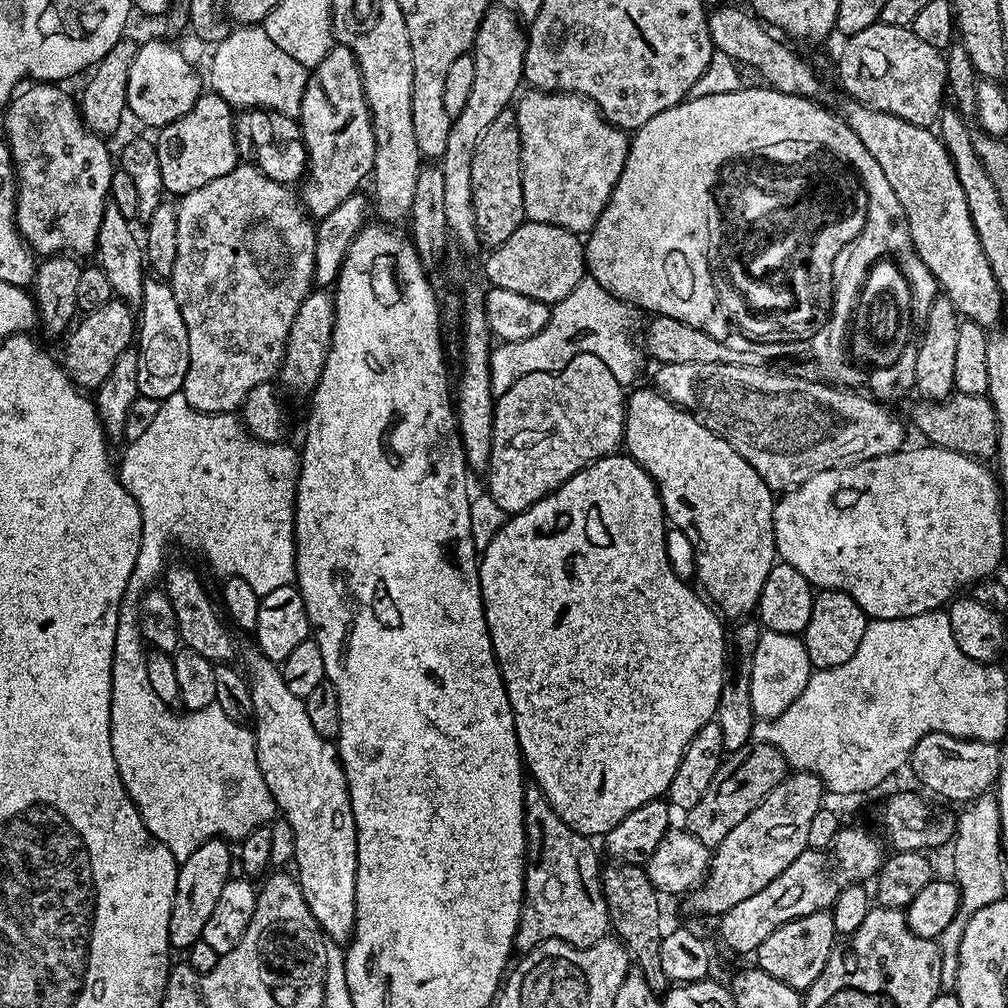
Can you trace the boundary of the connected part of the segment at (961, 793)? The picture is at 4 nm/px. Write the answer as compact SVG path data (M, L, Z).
M935 732L918 738L918 746L912 751L911 768L913 774L936 795L933 797L944 802L969 802L995 785L1000 769L1000 750L993 742L959 740L950 734Z

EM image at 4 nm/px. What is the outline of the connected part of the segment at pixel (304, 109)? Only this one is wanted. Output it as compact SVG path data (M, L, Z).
M333 46L326 58L309 71L298 123L308 151L308 171L298 200L309 217L319 218L342 206L346 198L357 195L360 183L371 177L374 166L374 130L362 74L354 54L346 46Z

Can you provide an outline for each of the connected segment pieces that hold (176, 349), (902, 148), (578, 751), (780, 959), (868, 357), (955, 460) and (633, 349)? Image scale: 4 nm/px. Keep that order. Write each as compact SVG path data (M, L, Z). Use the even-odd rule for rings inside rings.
M156 278L156 320L160 324L160 331L150 334L145 340L142 350L142 365L138 370L138 386L140 396L145 399L161 402L181 391L186 370L189 369L189 335L182 319L182 312L174 298L171 283L160 288L160 278Z
M844 98L838 107L838 115L846 127L858 134L858 142L870 150L874 162L882 166L886 182L894 186L894 194L898 194L898 202L902 202L902 210L906 214L912 239L911 251L922 258L926 270L934 274L939 291L950 298L950 302L954 302L961 317L978 322L978 326L985 330L995 329L1001 323L1000 315L1006 308L1006 301L998 290L998 282L994 282L994 270L990 270L986 250L982 250L982 242L978 242L978 230L974 230L974 222L970 218L970 206L966 206L966 190L962 190L962 182L958 182L958 170L954 170L954 162L939 135L932 128L914 126L894 114L874 110L851 98Z
M613 454L611 456L603 456L600 460L595 460L587 468L583 468L581 472L571 476L562 487L555 488L549 496L543 496L534 506L530 506L525 512L517 512L511 518L508 518L501 526L501 529L494 534L493 540L486 546L478 560L478 567L480 569L480 593L482 594L482 602L484 603L484 617L486 618L488 633L492 639L492 649L496 655L496 664L500 668L500 673L502 674L504 685L510 698L510 706L514 714L516 737L520 743L520 754L523 763L526 765L531 779L532 776L536 779L533 780L535 787L541 788L546 794L550 806L554 806L558 818L562 818L562 822L566 822L566 826L570 826L578 834L589 838L603 838L610 830L614 830L614 826L618 826L618 822L622 822L622 818L626 818L626 814L638 810L638 806L646 806L646 802L661 799L667 793L668 787L670 786L670 778L674 778L674 770L678 770L678 762L682 762L682 754L686 750L690 738L694 738L694 734L698 734L698 730L702 730L702 726L713 723L716 707L718 706L718 698L722 694L725 666L724 645L726 643L726 624L724 628L723 622L725 623L725 621L722 619L721 613L695 587L692 589L672 569L672 560L668 557L668 536L664 533L664 524L666 528L664 507L660 501L660 492L656 489L655 482L652 481L652 475L642 465L637 464L631 456L627 454Z
M825 910L794 918L778 926L778 930L774 930L774 934L770 934L770 938L766 938L766 942L762 942L762 946L756 948L754 959L763 972L770 974L770 978L778 978L778 982L786 982L786 986L797 990L806 990L814 986L814 978L822 974L837 944L838 933L834 926L834 918L831 911Z
M877 262L869 268L850 321L851 359L869 369L890 366L890 362L894 362L894 358L898 358L898 354L902 354L902 350L910 343L911 336L908 335L914 325L912 286L900 271L899 263L888 263Z
M935 446L926 448L905 447L898 452L891 452L878 458L863 460L845 468L822 470L811 476L806 482L783 493L775 501L772 510L774 534L776 535L776 554L783 563L794 566L802 578L806 578L817 589L833 588L839 592L850 594L854 602L873 620L893 620L894 618L910 618L918 614L935 612L943 609L957 595L959 588L967 589L977 580L986 580L1000 564L1004 556L1004 520L1000 517L1001 485L994 475L993 469L979 459L972 459L966 454Z
M586 274L572 293L551 305L546 326L538 334L534 334L534 338L509 344L500 342L493 347L490 358L493 397L506 394L506 390L510 390L510 386L514 386L518 378L526 378L526 374L560 372L566 362L570 362L578 354L594 354L594 358L602 358L618 383L635 385L635 380L644 368L646 353L638 343L638 324L636 328L632 312L634 313L633 305L618 299L613 292L607 292L602 286L598 286L594 277Z

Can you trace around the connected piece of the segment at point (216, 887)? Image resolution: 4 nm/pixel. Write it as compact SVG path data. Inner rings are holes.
M223 838L207 840L179 865L168 927L168 942L173 949L187 950L201 940L202 930L210 919L218 897L222 895L222 886L226 886L234 872L234 852L228 848L231 848L229 841Z

